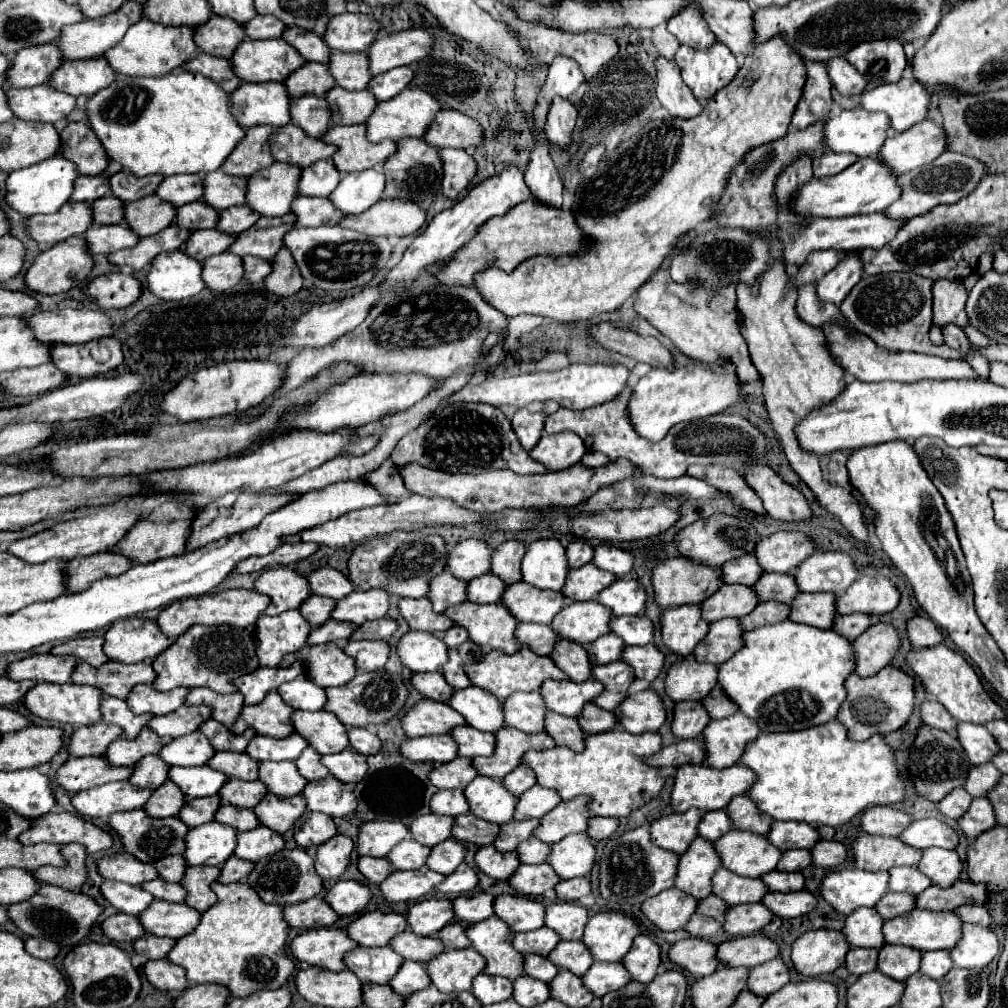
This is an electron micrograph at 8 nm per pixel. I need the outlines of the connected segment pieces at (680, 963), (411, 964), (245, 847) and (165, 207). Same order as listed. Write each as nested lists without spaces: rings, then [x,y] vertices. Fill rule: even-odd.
[[[700,937],[676,941],[670,949],[670,961],[680,969],[688,969],[688,973],[696,979],[714,973],[720,965],[716,959],[716,943]]]
[[[406,961],[400,971],[394,975],[394,979],[390,981],[390,987],[400,993],[400,995],[410,995],[414,991],[420,991],[424,987],[428,987],[432,981],[430,981],[430,975],[424,967],[424,963],[416,963],[416,961]]]
[[[256,827],[252,831],[244,831],[238,837],[238,847],[236,847],[236,857],[246,859],[246,861],[260,861],[266,855],[272,855],[280,849],[286,849],[288,845],[288,835],[280,835],[276,831],[270,831],[268,827]]]
[[[148,195],[126,205],[126,221],[136,233],[140,233],[140,237],[160,233],[162,229],[172,225],[174,217],[176,207],[168,201],[158,199],[156,195]]]

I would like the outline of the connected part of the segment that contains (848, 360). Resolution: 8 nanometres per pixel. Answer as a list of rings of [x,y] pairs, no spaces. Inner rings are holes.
[[[826,325],[824,327],[830,353],[836,357],[842,369],[852,373],[860,381],[900,381],[900,383],[914,383],[922,379],[976,379],[976,373],[968,363],[962,363],[960,359],[942,359],[934,355],[924,353],[904,353],[904,351],[888,351],[884,347],[878,347],[872,339],[866,335],[848,335],[848,331],[840,325]]]

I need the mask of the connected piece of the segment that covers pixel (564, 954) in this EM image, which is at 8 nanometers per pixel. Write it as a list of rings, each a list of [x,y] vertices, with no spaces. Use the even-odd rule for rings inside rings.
[[[560,941],[556,945],[556,949],[548,955],[548,959],[554,965],[558,965],[562,969],[568,969],[568,971],[572,971],[574,975],[580,975],[580,977],[594,963],[588,947],[584,947],[584,941]]]

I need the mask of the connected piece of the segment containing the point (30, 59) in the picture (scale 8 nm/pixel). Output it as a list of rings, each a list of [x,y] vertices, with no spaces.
[[[54,43],[24,47],[16,53],[8,71],[8,87],[36,87],[50,79],[52,71],[64,63],[60,49]]]

